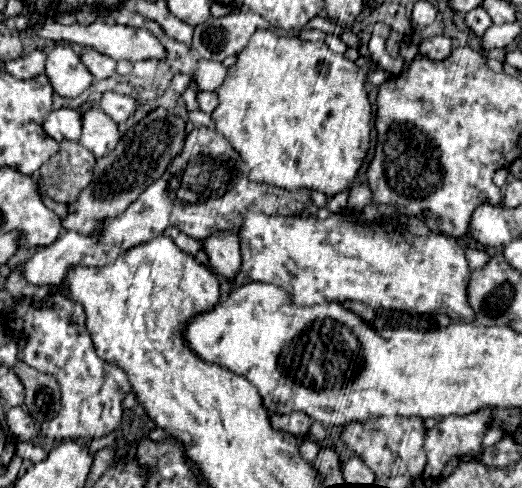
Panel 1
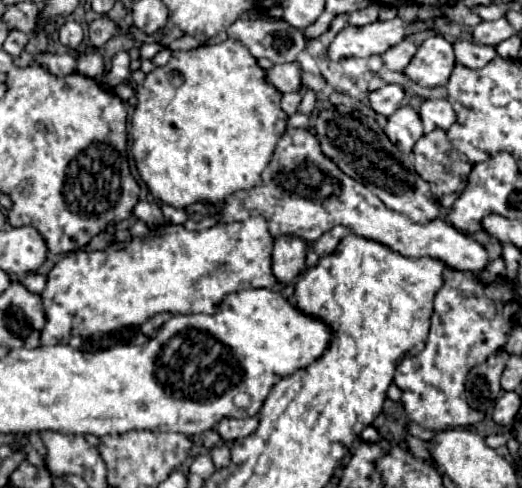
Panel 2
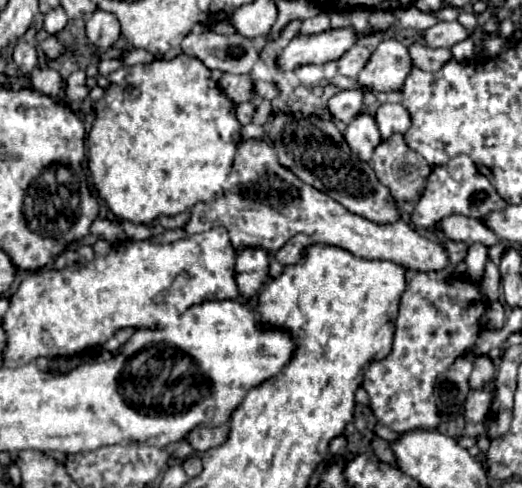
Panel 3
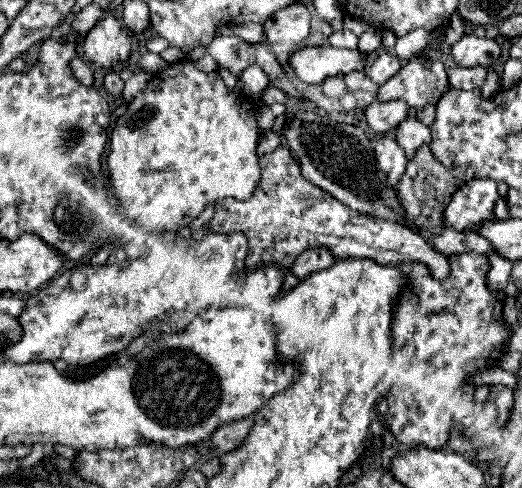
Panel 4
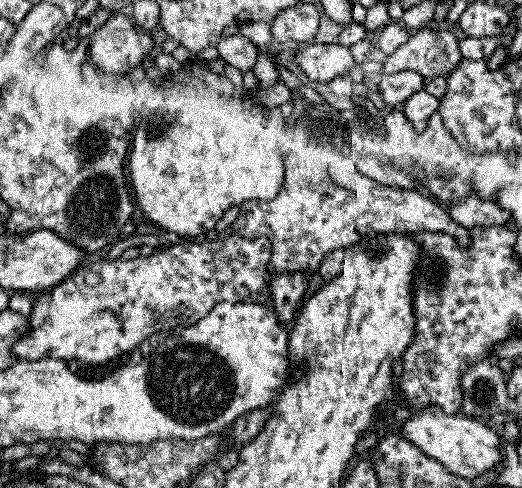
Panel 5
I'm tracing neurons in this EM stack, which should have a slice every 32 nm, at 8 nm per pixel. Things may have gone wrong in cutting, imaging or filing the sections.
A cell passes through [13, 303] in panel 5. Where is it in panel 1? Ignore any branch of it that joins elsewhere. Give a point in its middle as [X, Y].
[477, 260]

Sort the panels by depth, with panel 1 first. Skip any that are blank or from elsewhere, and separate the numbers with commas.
1, 2, 3, 4, 5

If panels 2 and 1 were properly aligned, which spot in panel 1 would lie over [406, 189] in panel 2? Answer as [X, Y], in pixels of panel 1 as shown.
[102, 197]

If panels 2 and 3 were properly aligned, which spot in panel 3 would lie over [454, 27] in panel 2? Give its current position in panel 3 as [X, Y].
[407, 30]

